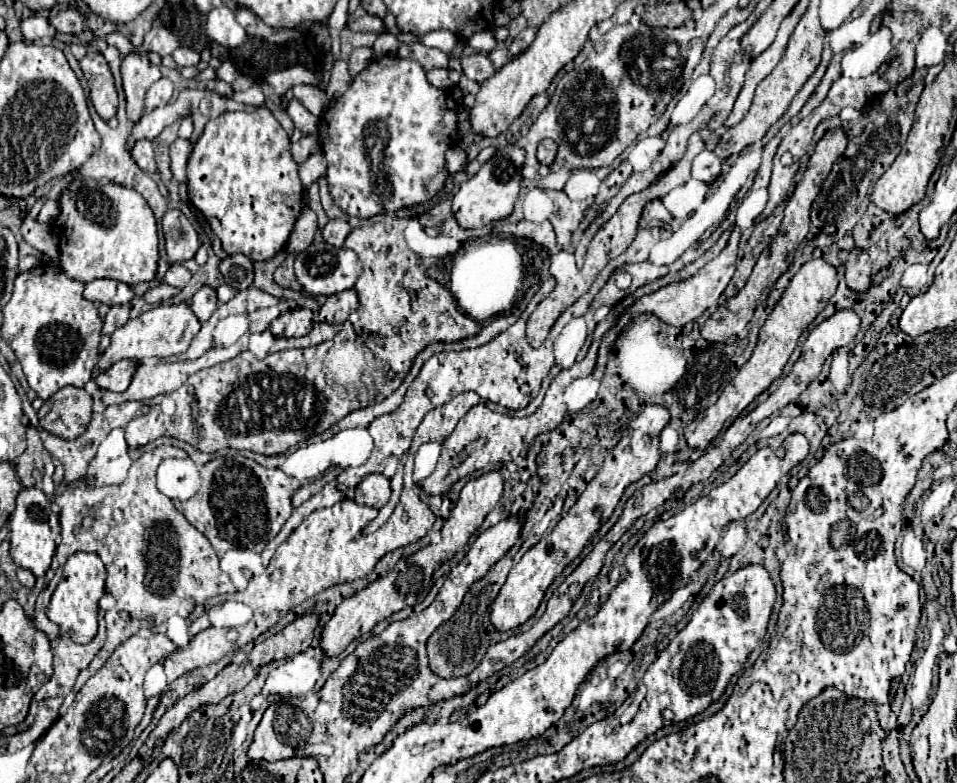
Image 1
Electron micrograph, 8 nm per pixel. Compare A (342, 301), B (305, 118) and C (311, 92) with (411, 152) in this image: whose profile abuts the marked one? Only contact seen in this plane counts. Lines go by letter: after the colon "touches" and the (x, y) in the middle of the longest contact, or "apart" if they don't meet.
A: apart
B: touches (317, 124)
C: touches (325, 109)

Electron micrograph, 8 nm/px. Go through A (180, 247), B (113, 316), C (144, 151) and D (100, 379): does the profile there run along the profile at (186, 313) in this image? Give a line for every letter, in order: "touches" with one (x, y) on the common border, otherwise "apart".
A: apart
B: touches (119, 327)
C: apart
D: touches (116, 361)

